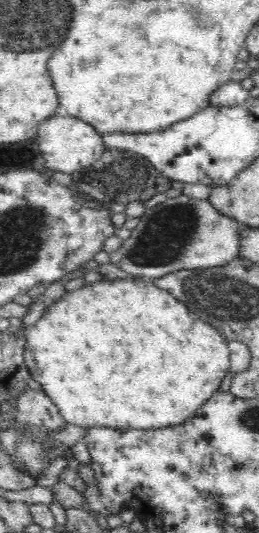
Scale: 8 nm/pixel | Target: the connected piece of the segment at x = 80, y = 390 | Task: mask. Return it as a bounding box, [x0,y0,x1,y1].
[24,279,230,430]

